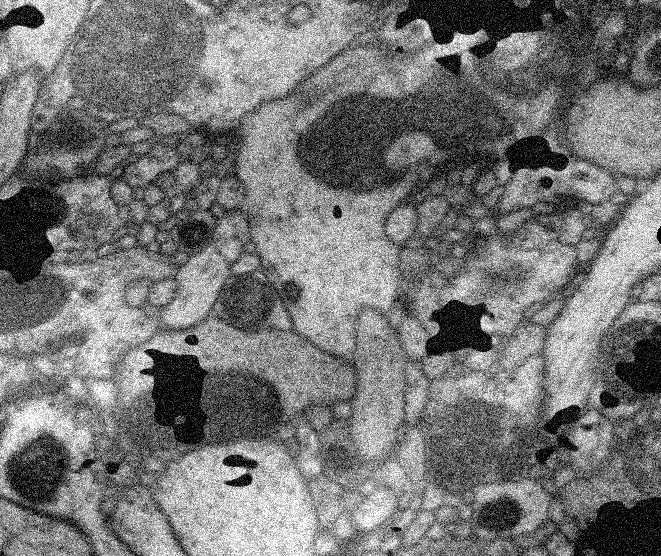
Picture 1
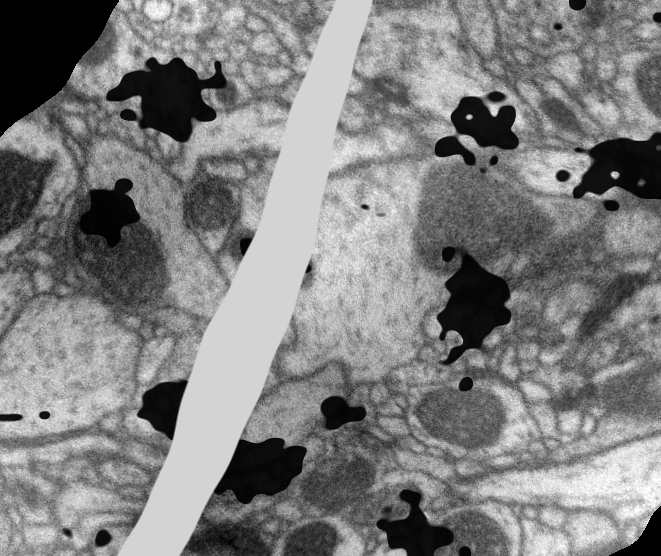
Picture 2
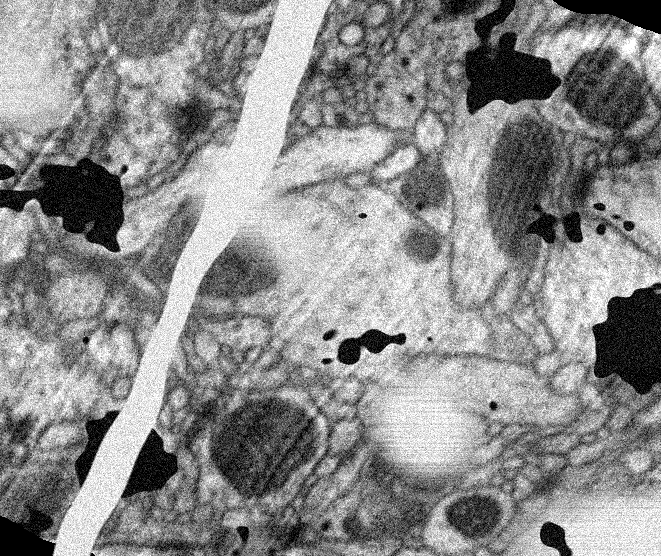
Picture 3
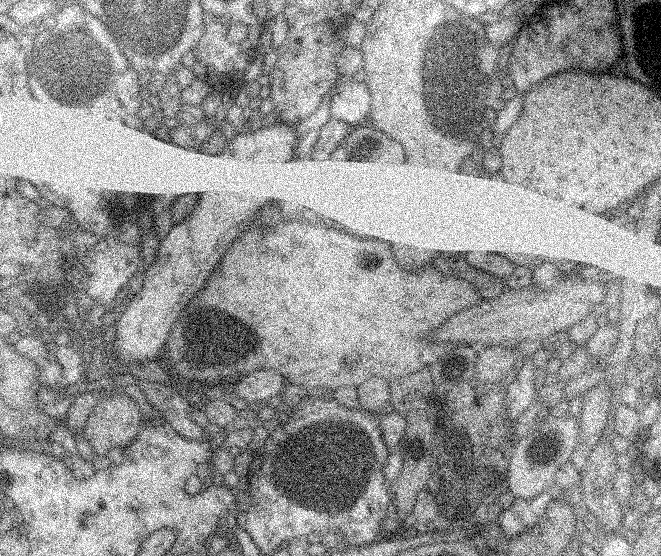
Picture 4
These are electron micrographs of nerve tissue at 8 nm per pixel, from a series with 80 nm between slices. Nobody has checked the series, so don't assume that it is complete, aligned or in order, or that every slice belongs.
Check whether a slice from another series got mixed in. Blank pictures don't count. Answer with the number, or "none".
none

